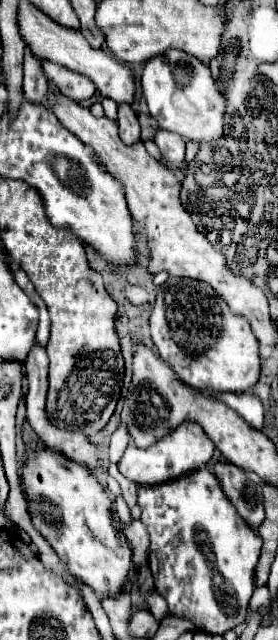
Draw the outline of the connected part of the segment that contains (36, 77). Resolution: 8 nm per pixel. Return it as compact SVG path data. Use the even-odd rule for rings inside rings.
M25 50L23 92L35 104L43 104L45 96L49 92L49 84L47 84L45 72L41 68L41 62L39 62L39 58L35 58L35 54L31 54L31 50Z

